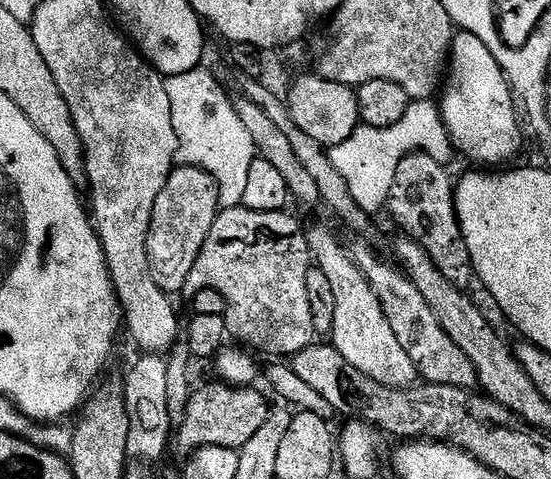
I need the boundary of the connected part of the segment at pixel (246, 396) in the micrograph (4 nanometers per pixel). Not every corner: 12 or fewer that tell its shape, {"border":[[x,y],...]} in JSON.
{"border":[[255,386],[196,387],[173,436],[184,454],[240,449],[265,426]]}

